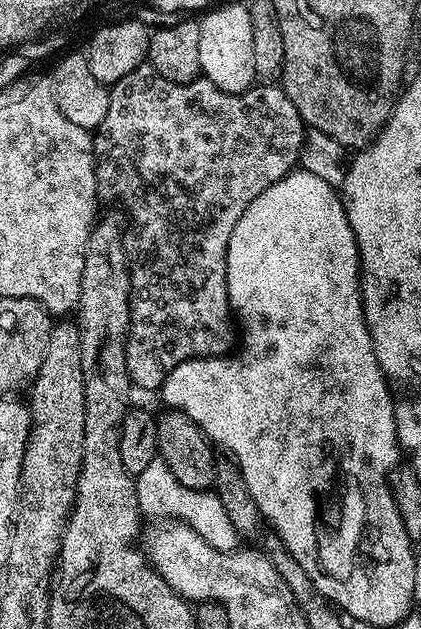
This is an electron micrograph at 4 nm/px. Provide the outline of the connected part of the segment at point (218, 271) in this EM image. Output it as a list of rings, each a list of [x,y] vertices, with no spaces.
[[[151,64],[134,68],[134,72],[122,76],[122,80],[118,80],[110,87],[108,95],[110,108],[106,108],[106,120],[102,120],[102,124],[96,127],[92,139],[92,149],[96,151],[96,188],[103,197],[105,194],[108,198],[121,198],[129,216],[132,217],[133,224],[140,226],[140,235],[137,236],[136,243],[133,246],[131,243],[130,246],[132,293],[128,299],[128,332],[124,347],[126,368],[133,383],[139,389],[141,386],[144,390],[155,391],[178,364],[191,358],[224,356],[233,349],[238,334],[234,329],[234,315],[228,304],[226,284],[226,252],[230,244],[230,232],[234,232],[234,224],[238,224],[242,212],[246,212],[246,208],[254,199],[262,196],[262,192],[266,192],[270,184],[282,180],[290,171],[297,169],[306,146],[306,123],[300,118],[298,108],[284,95],[279,85],[254,84],[242,94],[231,94],[222,92],[222,88],[218,88],[210,79],[203,76],[186,84],[171,82]]]

